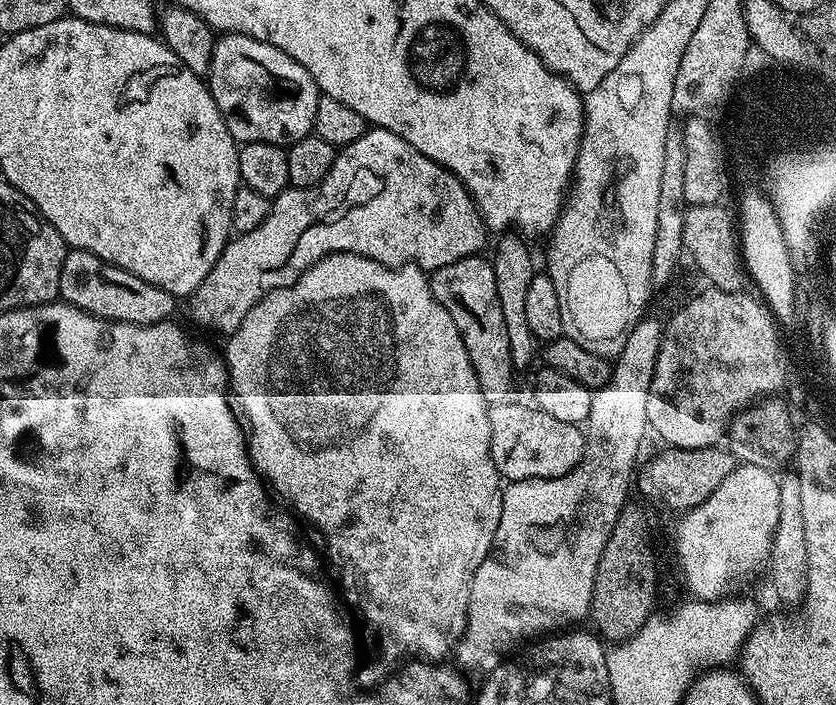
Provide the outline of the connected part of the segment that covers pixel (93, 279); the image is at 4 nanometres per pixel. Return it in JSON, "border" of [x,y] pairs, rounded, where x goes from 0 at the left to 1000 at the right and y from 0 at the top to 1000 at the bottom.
{"border":[[[97,352],[78,356],[72,390],[71,424],[123,454],[152,460],[188,460],[209,450],[212,421],[179,400],[170,400],[165,389],[146,383]]]}

